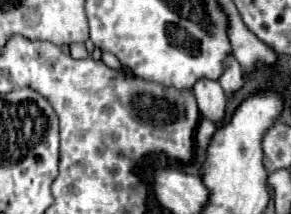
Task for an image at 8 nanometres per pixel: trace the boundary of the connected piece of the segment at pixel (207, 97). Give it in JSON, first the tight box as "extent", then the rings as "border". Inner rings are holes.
{"extent":[193,78,225,122],"border":[[[207,78],[197,80],[193,86],[193,94],[197,100],[199,112],[205,118],[211,118],[213,122],[223,120],[223,116],[225,116],[225,94],[223,94],[223,88],[219,86],[217,80],[207,80]]]}

